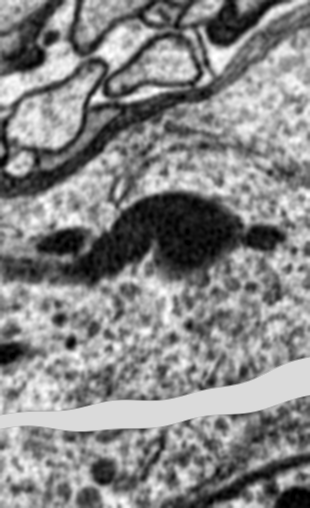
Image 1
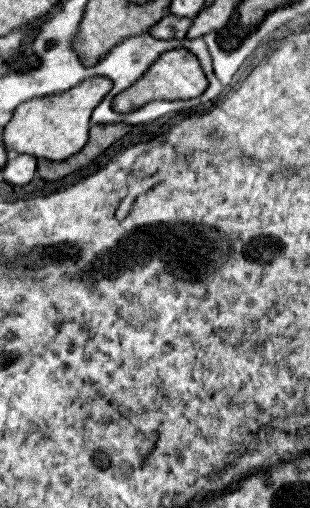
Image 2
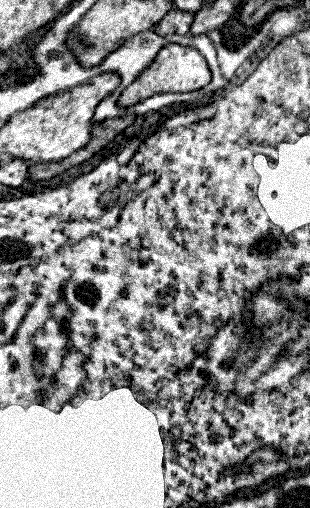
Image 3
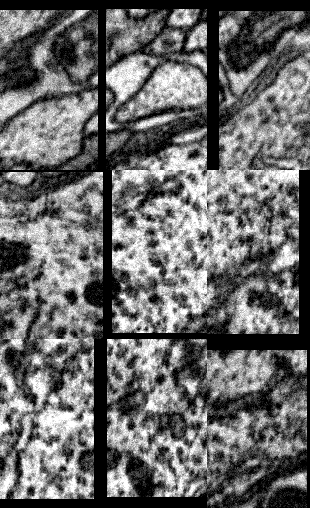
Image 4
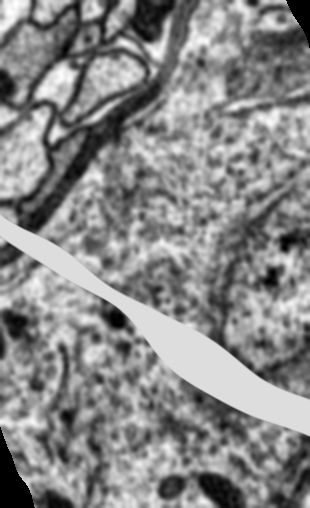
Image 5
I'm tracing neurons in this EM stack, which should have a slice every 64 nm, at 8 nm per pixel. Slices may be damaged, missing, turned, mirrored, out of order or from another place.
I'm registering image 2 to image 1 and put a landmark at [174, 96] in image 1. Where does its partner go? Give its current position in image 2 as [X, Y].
[182, 113]

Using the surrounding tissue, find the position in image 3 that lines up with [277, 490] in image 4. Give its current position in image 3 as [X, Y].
[291, 493]

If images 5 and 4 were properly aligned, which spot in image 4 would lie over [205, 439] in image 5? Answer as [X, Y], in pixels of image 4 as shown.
[149, 423]

